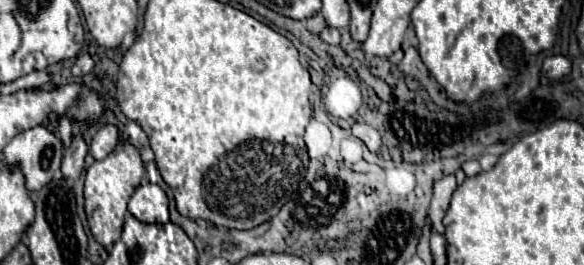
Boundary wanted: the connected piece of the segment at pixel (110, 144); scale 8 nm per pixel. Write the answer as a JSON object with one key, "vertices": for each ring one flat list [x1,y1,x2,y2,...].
{"vertices":[[105,124,97,130,97,134,93,136,91,140,91,146,89,146,89,154,95,158,95,160,103,160,115,146,117,146,117,140,119,140,119,130,115,124]]}

